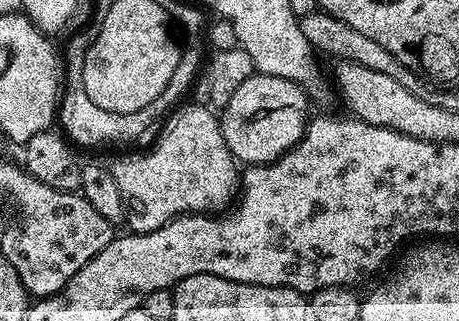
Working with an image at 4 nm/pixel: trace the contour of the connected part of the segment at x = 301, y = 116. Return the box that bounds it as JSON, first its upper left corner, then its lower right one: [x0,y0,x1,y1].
[220,74,308,165]

